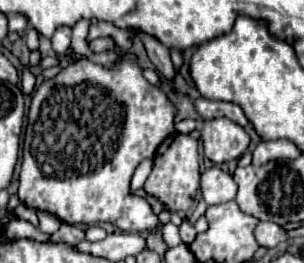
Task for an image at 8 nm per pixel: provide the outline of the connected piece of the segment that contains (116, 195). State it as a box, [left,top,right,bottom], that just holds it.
[19,56,175,234]

